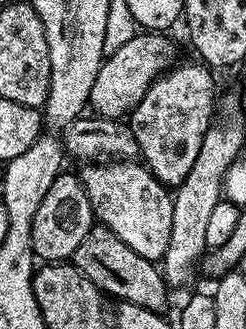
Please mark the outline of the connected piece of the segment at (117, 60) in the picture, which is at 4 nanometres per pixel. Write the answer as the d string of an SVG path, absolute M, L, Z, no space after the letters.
M139 31L124 47L109 53L96 75L96 83L92 83L89 108L97 116L122 119L133 113L140 99L148 95L148 87L175 64L174 45L166 36L162 31Z

